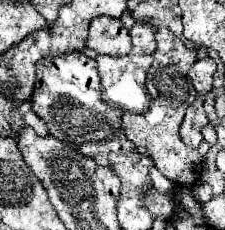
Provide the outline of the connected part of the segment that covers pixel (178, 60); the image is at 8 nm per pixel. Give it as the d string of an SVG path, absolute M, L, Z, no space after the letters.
M166 28L156 30L156 52L154 62L148 68L146 88L150 92L150 108L144 114L122 114L122 128L126 136L134 142L136 150L152 156L156 168L174 184L196 184L202 172L202 156L198 150L188 148L180 136L180 124L186 114L186 108L196 100L196 90L190 82L190 68L198 60L194 50L188 50L178 36Z

